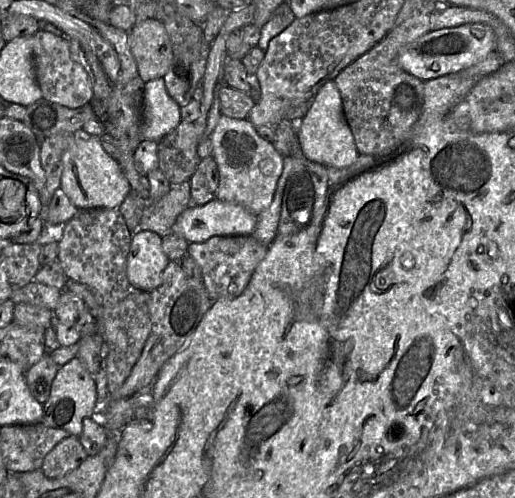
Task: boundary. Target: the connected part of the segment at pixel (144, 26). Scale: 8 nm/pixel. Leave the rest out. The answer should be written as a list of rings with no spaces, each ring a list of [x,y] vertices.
[[[157,19],[137,22],[129,31],[129,47],[144,82],[164,78],[174,59],[164,25]]]

